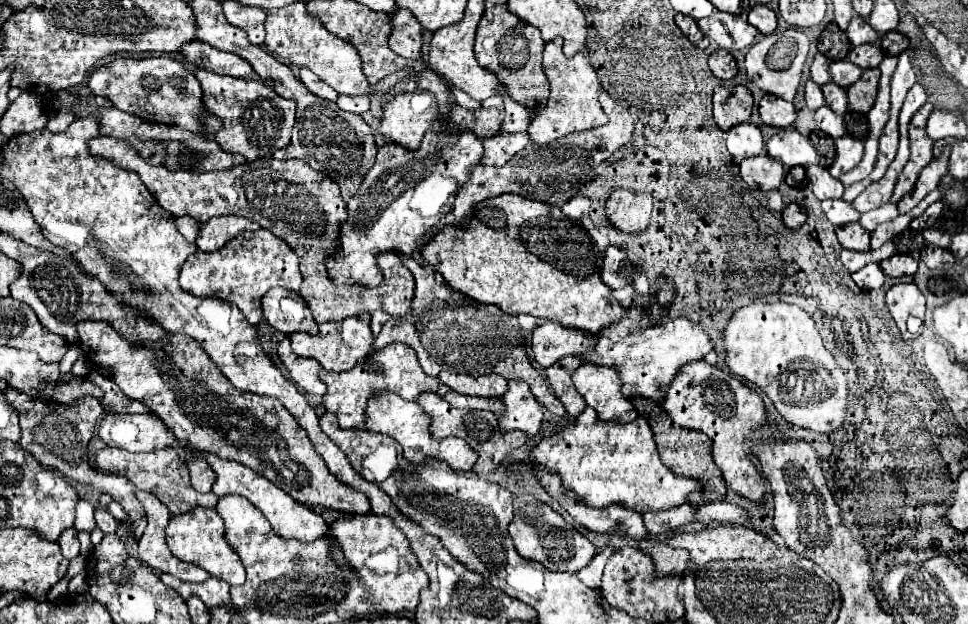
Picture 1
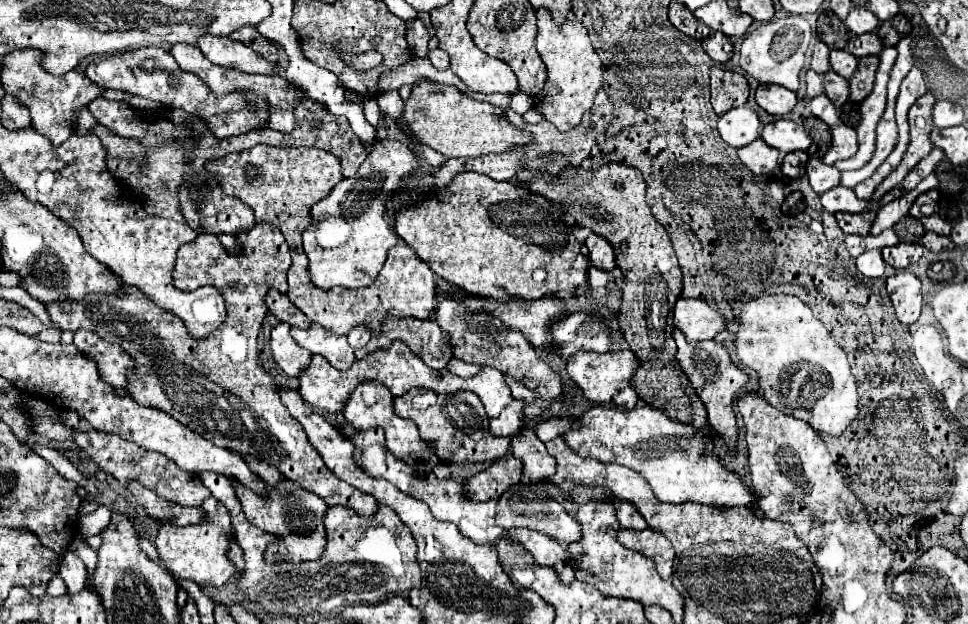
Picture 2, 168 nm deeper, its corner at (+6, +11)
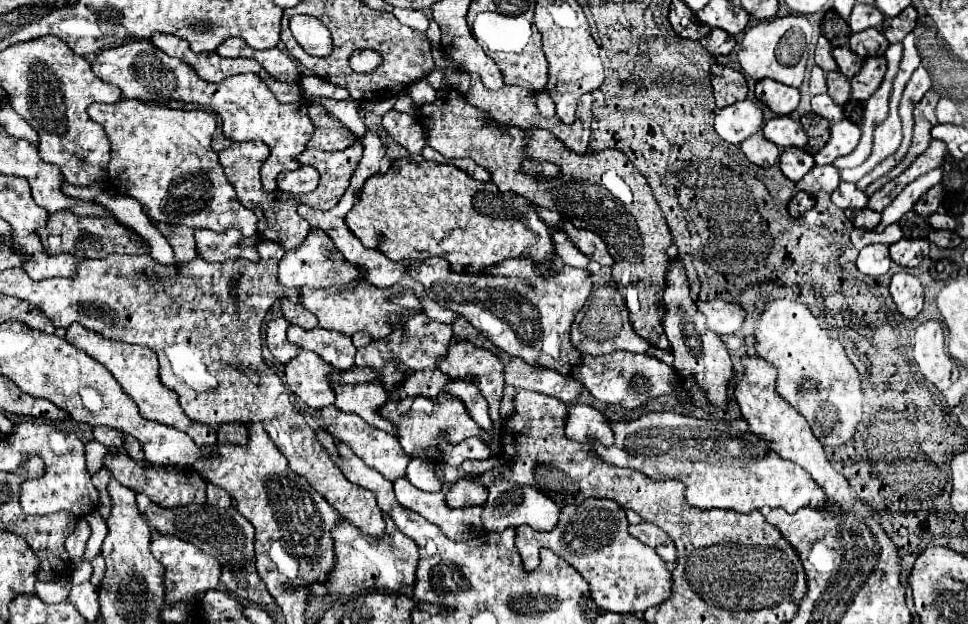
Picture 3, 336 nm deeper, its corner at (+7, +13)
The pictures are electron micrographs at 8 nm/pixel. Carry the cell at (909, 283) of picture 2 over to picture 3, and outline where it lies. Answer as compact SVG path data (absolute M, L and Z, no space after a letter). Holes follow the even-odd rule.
M905 272L895 274L891 278L889 292L897 304L897 310L905 318L915 318L923 310L923 286L915 276Z

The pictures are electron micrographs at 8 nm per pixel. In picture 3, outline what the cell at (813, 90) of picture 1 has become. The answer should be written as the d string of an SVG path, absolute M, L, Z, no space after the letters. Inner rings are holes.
M819 66L811 68L811 78L809 78L809 90L811 94L825 94L827 84L825 84L825 72Z

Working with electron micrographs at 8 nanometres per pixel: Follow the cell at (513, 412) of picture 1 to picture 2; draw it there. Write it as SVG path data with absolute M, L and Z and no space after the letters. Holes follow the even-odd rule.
M512 400L512 404L496 418L490 420L490 432L494 436L512 436L522 426L522 408L526 404L520 404L520 400Z

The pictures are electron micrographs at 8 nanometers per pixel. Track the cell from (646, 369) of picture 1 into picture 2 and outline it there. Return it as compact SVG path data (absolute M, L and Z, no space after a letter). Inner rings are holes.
M680 298L674 310L674 326L686 334L690 344L710 340L722 330L726 330L728 320L704 300Z

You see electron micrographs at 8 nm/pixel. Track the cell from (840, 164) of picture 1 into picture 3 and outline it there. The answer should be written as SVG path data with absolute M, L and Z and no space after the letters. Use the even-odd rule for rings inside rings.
M841 120L831 126L829 142L813 158L817 164L833 164L835 158L851 154L859 144L859 138L861 138L861 130L853 122Z

